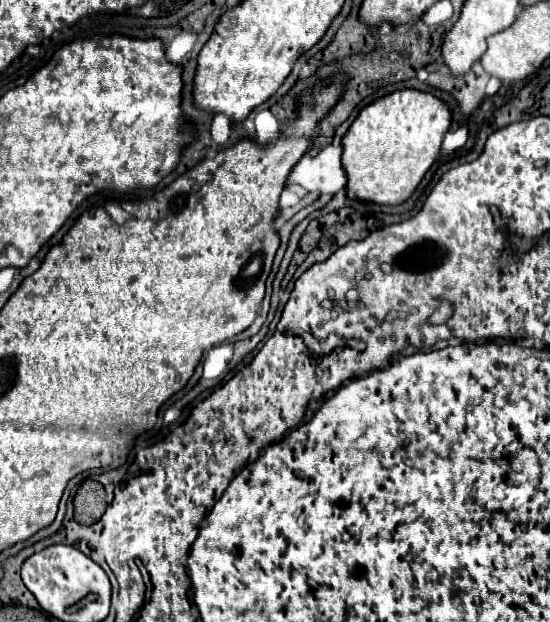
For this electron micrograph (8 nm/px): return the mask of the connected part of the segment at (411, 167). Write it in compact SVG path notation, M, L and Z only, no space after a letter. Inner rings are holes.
M402 89L366 105L342 139L342 167L348 177L348 199L378 205L404 203L440 155L448 127L450 111L432 93Z

